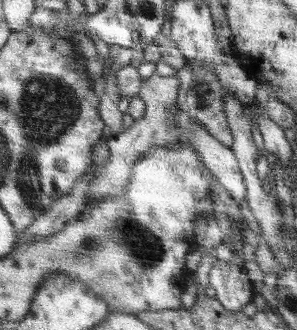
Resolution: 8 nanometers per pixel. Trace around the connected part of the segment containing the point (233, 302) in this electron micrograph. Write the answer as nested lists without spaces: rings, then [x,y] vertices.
[[[217,259],[209,272],[209,284],[215,289],[215,298],[231,312],[239,312],[251,302],[253,290],[244,266],[233,270],[225,260]]]

